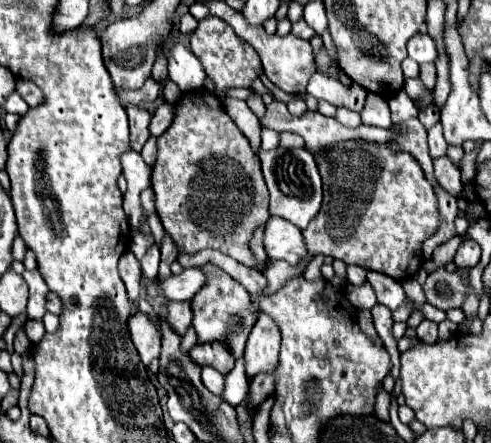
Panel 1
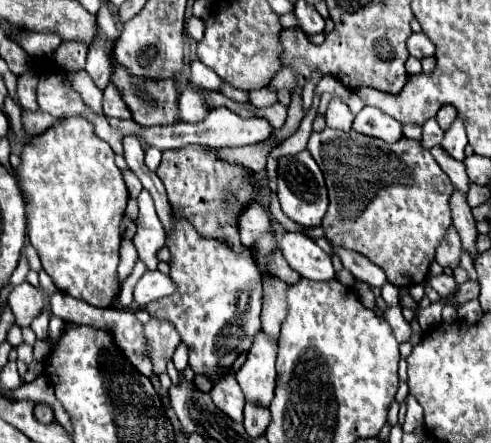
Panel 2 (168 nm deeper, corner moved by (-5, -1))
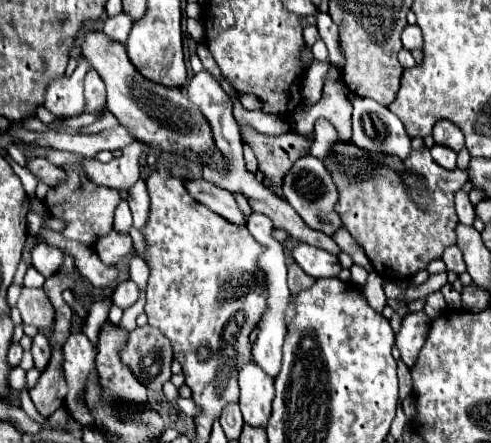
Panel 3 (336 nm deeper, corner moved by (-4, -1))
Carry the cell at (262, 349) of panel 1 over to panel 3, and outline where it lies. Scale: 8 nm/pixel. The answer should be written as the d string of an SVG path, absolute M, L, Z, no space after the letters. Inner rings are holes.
M247 363L239 371L239 387L241 387L241 413L245 423L253 427L265 427L267 417L271 415L273 401L273 379L255 363Z

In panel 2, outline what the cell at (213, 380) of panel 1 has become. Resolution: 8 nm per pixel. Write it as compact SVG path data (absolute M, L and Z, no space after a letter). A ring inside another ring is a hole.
M226 375L218 383L214 383L210 395L212 395L214 405L222 413L226 413L234 421L242 421L242 411L244 411L246 401L244 401L244 393L242 393L238 381L234 379L234 375Z

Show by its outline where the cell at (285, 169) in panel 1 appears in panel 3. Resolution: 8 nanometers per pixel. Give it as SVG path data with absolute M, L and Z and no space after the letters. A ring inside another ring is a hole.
M313 155L301 157L295 161L295 165L289 169L289 173L283 179L283 197L285 201L299 213L299 217L307 223L307 227L315 231L323 231L327 235L333 235L341 227L341 219L335 213L333 205L337 201L337 189L331 181L331 175L327 173L323 161L319 161Z

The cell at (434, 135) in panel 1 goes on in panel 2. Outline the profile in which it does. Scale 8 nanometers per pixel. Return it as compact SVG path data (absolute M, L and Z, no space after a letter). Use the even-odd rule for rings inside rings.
M434 147L434 149L430 149L430 151L432 151L434 159L438 161L438 165L442 167L442 171L450 177L452 185L456 187L456 191L460 191L462 195L466 195L466 193L468 193L468 185L470 185L470 181L468 181L464 163L452 159L452 157L446 155L446 151L442 151L440 147Z

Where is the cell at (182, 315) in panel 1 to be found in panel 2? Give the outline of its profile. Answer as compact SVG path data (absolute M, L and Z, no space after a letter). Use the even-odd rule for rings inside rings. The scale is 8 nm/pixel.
M150 319L144 325L144 337L148 341L148 357L152 357L154 375L162 375L174 355L174 349L180 345L180 335L168 321Z

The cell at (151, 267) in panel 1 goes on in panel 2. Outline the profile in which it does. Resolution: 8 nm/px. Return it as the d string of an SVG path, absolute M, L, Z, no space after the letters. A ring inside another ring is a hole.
M142 189L140 195L138 195L138 207L140 207L140 213L138 213L138 219L136 219L138 231L132 239L132 243L138 251L140 261L144 261L150 271L154 271L158 267L156 251L160 247L164 247L166 233L164 233L164 227L160 225L160 219L156 215L154 201L152 201L152 197L146 189Z

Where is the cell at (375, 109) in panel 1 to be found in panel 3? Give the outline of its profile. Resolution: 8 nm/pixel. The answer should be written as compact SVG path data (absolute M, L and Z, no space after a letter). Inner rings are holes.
M357 97L353 103L353 143L361 149L375 153L393 153L401 159L405 159L411 153L411 137L407 135L401 119L381 103L365 97Z

